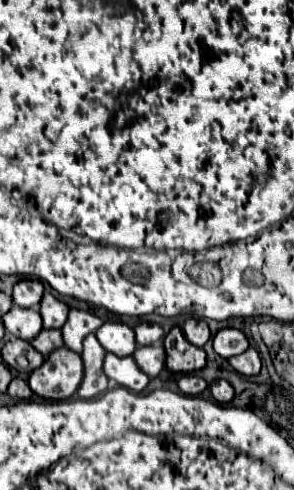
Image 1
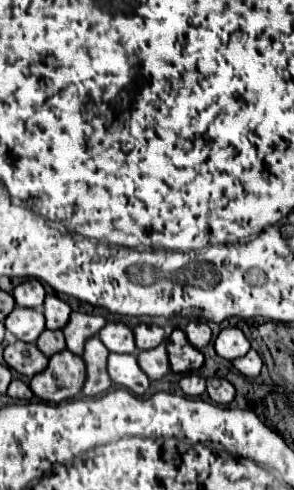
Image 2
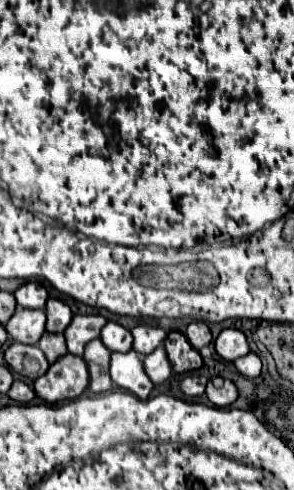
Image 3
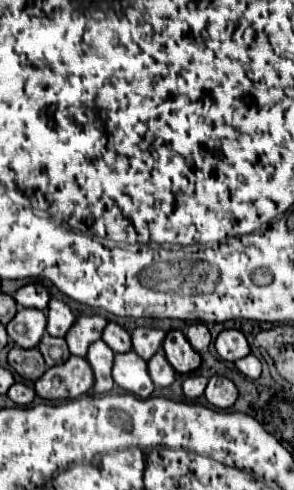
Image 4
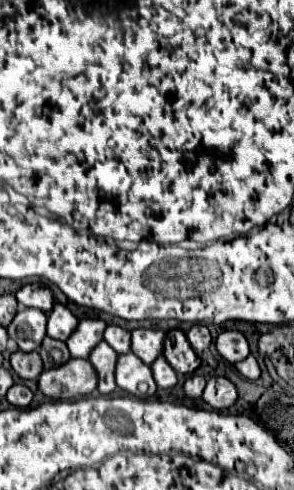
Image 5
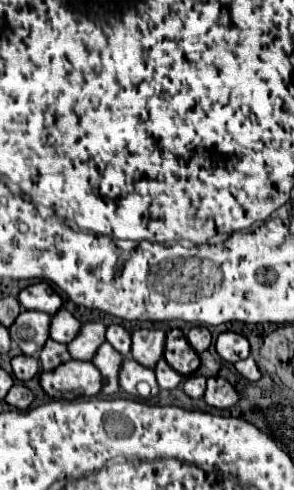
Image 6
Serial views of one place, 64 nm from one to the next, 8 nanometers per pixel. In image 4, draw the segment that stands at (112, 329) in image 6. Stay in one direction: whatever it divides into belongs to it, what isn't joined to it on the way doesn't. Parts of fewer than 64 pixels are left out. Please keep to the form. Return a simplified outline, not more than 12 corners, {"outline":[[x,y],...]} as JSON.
{"outline":[[114,322],[104,328],[104,340],[114,352],[132,350],[130,334]]}

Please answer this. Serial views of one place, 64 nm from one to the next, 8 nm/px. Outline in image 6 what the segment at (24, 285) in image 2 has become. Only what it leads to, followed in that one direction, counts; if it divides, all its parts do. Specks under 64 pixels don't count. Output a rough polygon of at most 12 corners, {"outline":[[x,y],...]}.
{"outline":[[36,282],[18,294],[26,310],[50,316],[62,306],[48,282]]}

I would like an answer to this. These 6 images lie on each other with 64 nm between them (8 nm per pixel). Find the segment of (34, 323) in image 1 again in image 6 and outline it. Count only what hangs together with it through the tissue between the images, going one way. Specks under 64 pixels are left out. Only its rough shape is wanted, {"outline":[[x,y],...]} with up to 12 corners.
{"outline":[[24,310],[10,336],[36,356],[48,340],[50,314]]}

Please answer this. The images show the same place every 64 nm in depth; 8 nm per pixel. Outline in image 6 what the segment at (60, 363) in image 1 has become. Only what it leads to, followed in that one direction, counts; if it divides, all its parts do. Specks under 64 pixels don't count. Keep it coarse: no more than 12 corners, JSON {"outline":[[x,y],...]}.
{"outline":[[70,360],[40,376],[56,400],[96,396],[102,376],[92,362]]}

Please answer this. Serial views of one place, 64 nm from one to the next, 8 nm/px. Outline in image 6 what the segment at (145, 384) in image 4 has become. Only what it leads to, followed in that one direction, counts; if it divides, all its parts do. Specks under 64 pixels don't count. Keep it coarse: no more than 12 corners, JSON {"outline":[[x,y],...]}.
{"outline":[[126,358],[118,380],[120,388],[136,396],[136,384],[148,382],[152,396],[158,394],[154,370]]}

